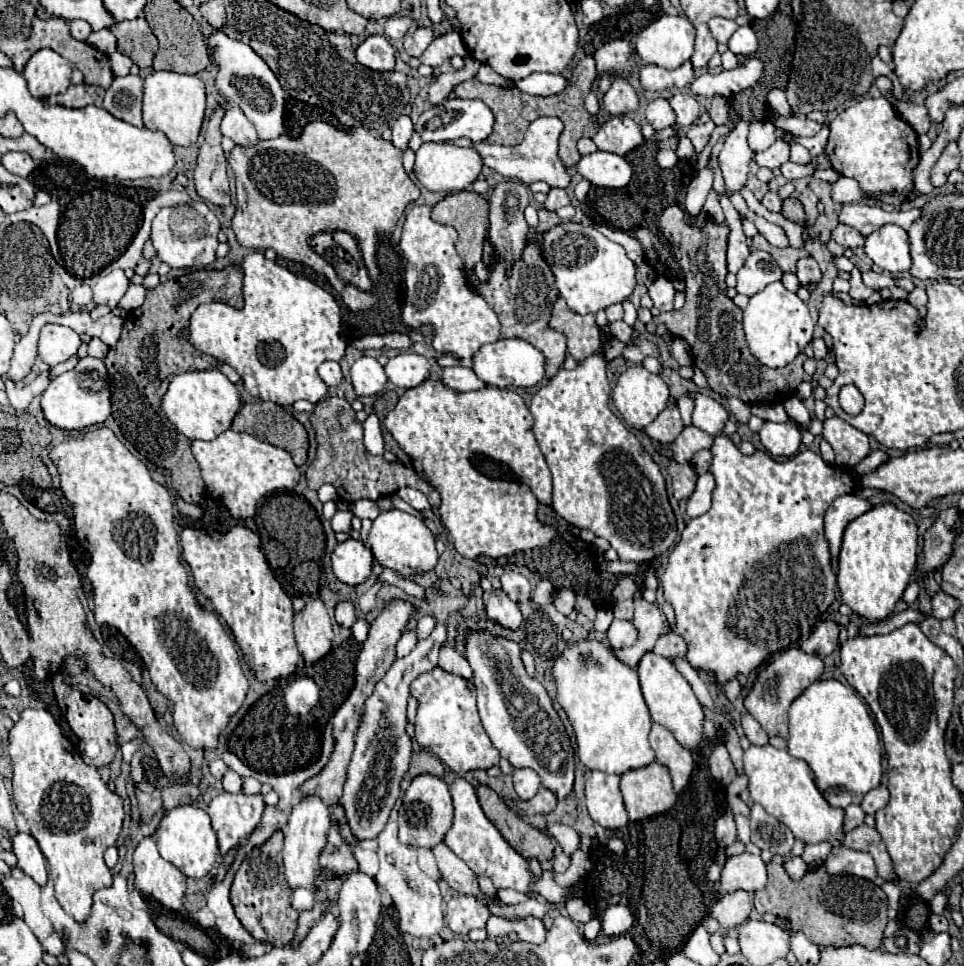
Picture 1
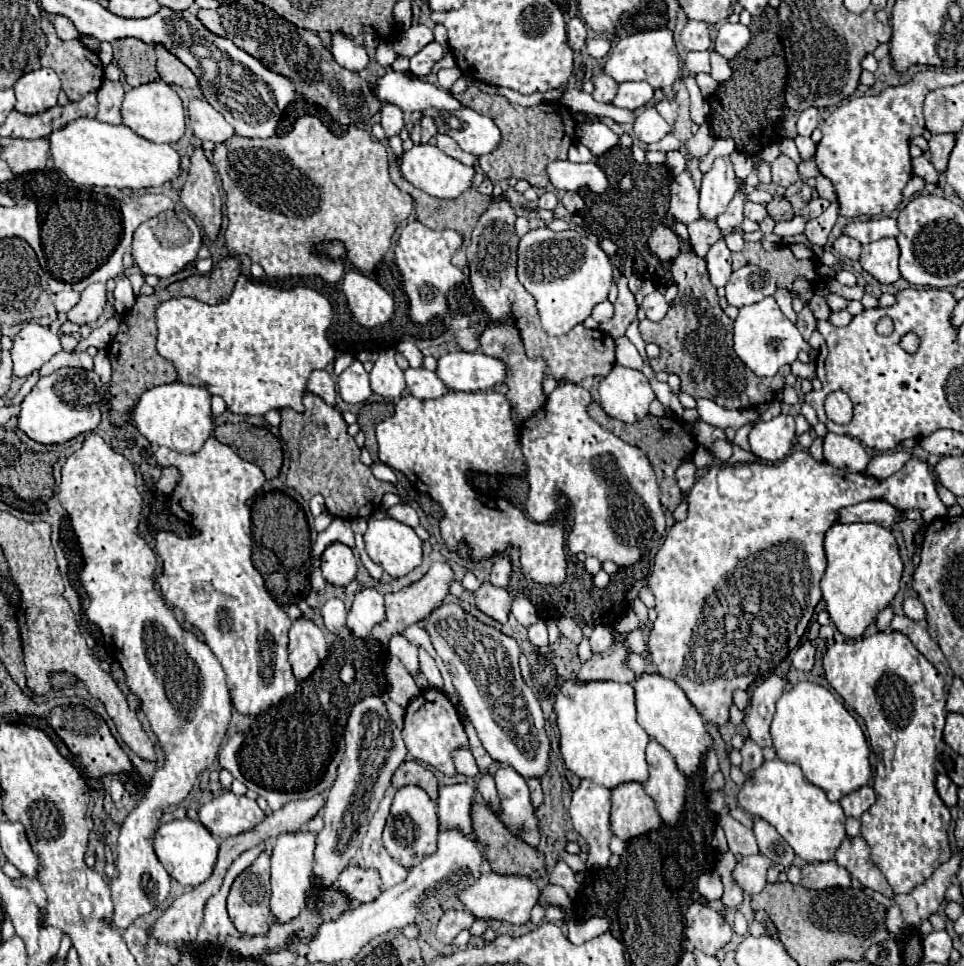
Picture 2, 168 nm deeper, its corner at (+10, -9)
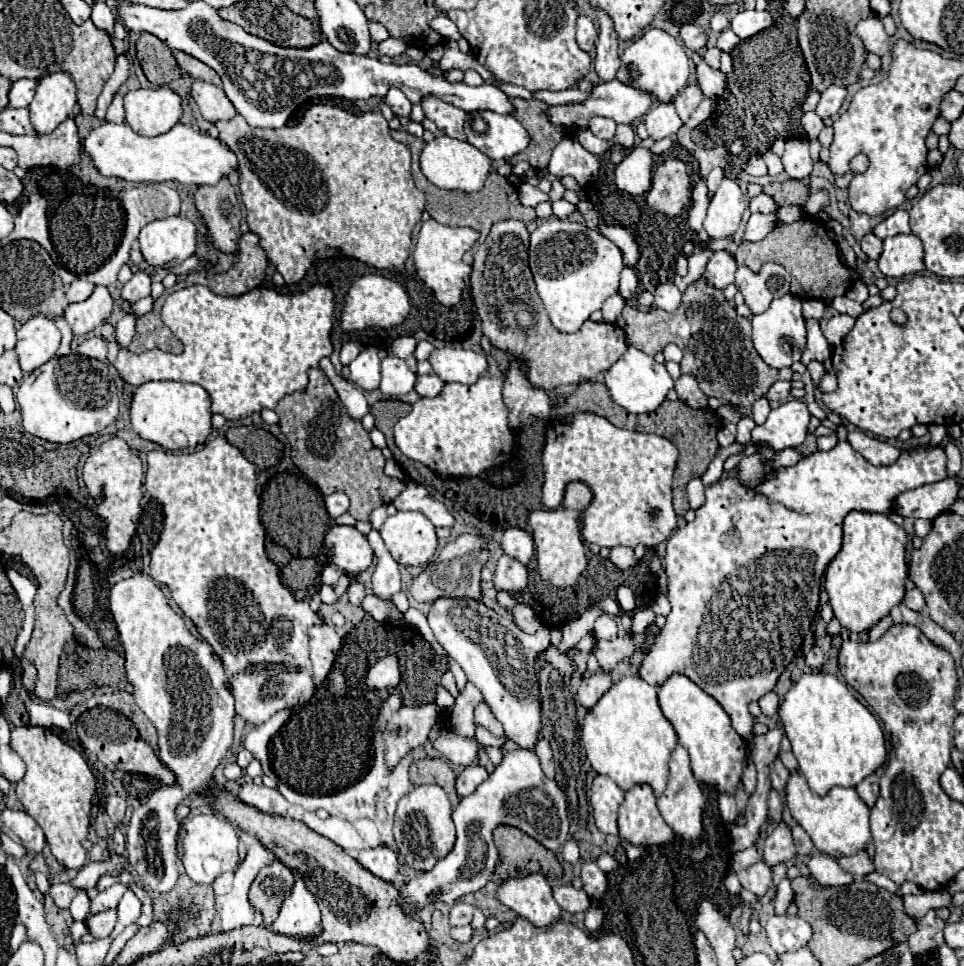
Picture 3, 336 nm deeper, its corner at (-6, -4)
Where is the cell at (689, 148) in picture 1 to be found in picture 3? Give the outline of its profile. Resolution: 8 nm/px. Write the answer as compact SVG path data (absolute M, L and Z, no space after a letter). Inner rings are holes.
M634 147L632 153L616 167L616 185L620 191L630 195L644 195L648 185L652 185L652 165L654 153L644 147Z

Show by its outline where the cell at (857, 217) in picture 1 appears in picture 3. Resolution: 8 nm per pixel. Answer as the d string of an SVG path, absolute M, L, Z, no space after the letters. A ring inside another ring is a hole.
M896 211L894 215L886 217L882 223L878 223L872 233L880 239L886 239L886 237L892 237L892 235L898 235L898 233L910 233L910 223L908 223L908 213L906 211Z

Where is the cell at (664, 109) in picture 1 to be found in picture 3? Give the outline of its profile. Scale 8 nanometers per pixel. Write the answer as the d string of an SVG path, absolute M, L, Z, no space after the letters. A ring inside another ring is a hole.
M654 103L644 115L644 125L652 139L664 139L678 133L678 129L682 127L682 119L678 117L672 103Z

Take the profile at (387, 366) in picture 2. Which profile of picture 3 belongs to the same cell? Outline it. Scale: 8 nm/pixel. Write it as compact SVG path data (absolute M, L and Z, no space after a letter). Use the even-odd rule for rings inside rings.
M384 357L382 359L382 381L380 381L380 391L384 395L396 397L410 393L416 383L416 373L410 371L404 359L400 357Z

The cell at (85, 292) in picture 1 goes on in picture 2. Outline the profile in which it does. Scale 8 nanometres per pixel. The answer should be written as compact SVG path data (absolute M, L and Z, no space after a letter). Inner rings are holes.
M64 290L54 294L54 306L58 312L68 312L78 300L80 300L80 294L74 290Z

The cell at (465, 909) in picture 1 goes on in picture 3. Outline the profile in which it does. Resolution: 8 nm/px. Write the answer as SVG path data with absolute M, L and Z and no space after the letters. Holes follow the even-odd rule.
M456 903L450 911L450 925L470 925L476 907L468 903Z

